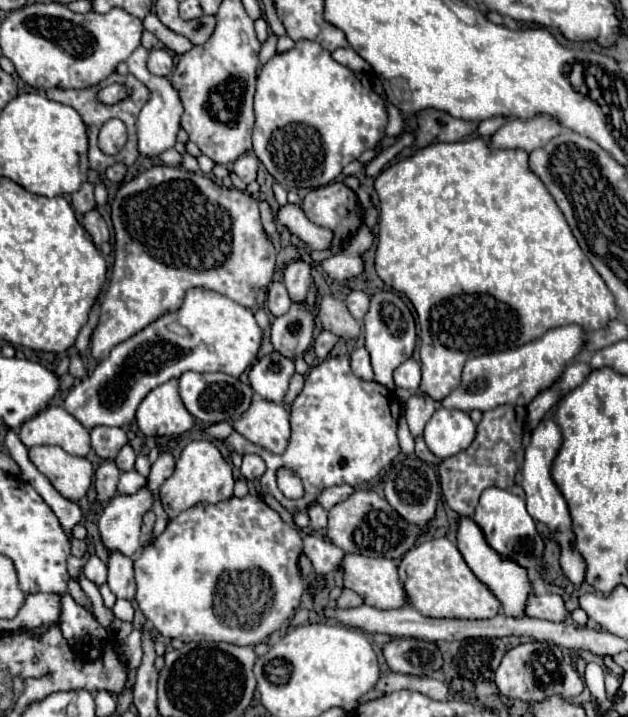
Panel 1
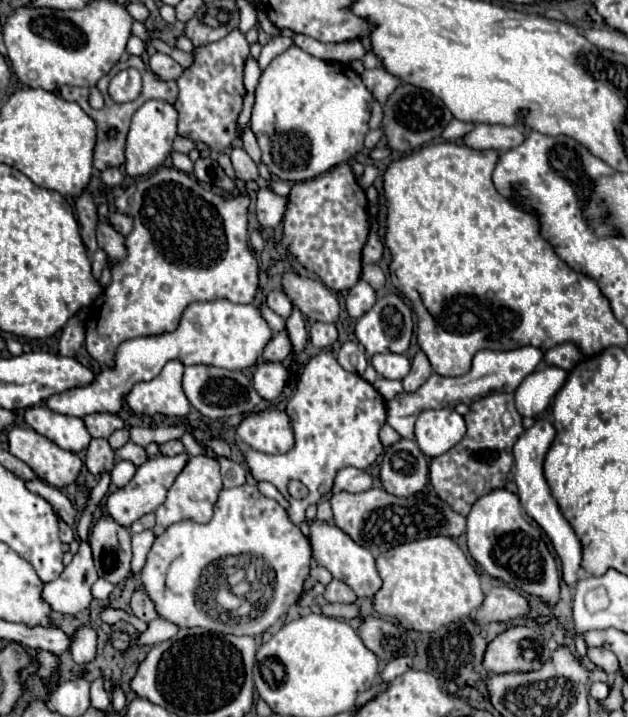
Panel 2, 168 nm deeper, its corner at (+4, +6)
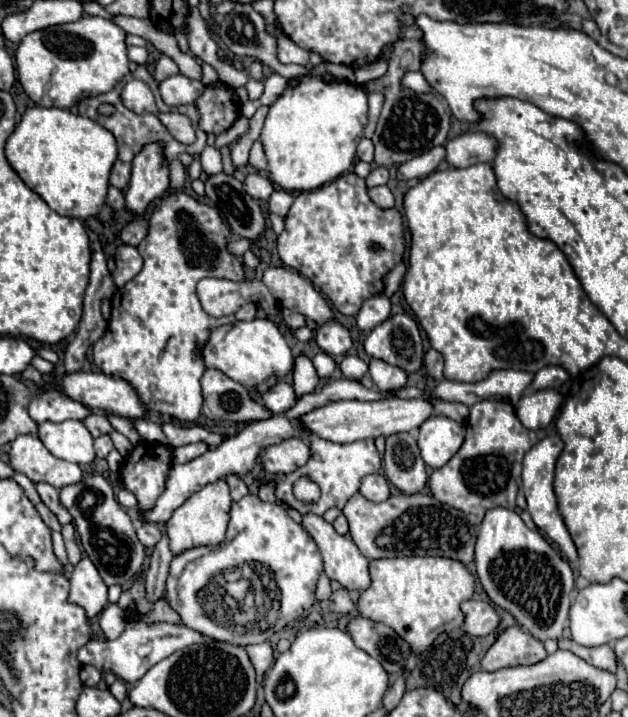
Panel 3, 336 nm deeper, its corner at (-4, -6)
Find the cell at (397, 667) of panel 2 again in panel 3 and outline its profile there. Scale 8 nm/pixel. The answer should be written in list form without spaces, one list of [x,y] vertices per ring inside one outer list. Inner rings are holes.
[[[402,556],[370,562],[372,584],[360,594],[358,610],[364,618],[382,622],[396,630],[420,656],[442,634],[464,624],[462,602],[476,592],[476,580],[460,562],[444,556]]]

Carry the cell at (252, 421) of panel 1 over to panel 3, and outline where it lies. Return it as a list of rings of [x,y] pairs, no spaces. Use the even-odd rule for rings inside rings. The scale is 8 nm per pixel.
[[[288,438],[264,448],[262,466],[266,474],[288,474],[308,462],[310,450],[302,438]]]

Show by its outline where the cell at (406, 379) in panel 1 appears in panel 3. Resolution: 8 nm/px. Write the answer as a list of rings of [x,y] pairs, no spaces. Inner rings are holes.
[[[370,360],[370,376],[374,380],[374,384],[382,390],[382,392],[392,392],[392,390],[400,390],[406,386],[408,382],[408,374],[398,368],[398,366],[390,366],[382,360]]]

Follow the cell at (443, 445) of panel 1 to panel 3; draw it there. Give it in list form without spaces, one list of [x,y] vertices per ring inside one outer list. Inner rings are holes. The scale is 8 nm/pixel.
[[[430,416],[420,426],[418,448],[430,468],[442,468],[462,446],[466,436],[464,424],[448,420],[448,416]]]

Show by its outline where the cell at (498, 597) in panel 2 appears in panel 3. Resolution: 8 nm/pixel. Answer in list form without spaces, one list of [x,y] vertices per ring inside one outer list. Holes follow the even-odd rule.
[[[468,600],[462,604],[462,612],[466,614],[462,628],[472,636],[488,636],[500,624],[496,606],[486,600]]]

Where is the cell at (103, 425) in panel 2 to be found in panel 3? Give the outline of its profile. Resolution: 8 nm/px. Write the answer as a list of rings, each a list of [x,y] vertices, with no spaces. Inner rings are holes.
[[[90,414],[88,416],[88,420],[84,420],[84,424],[86,424],[86,428],[90,430],[90,434],[94,436],[94,438],[98,438],[98,436],[102,436],[102,434],[112,434],[114,432],[114,428],[112,428],[112,424],[108,422],[108,418],[104,416],[104,414]]]

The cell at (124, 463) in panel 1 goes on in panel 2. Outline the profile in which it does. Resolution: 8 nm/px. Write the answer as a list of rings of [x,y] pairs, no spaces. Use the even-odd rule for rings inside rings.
[[[122,428],[122,430],[116,430],[110,438],[108,438],[108,442],[110,442],[110,446],[114,448],[114,450],[118,450],[118,448],[122,448],[126,442],[130,440],[130,434],[128,434],[128,430],[126,428]]]

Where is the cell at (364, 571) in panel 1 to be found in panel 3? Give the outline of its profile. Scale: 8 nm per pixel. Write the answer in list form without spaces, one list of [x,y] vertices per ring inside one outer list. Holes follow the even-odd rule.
[[[308,514],[304,516],[302,524],[306,526],[306,532],[314,538],[314,542],[320,548],[320,554],[324,558],[324,572],[330,580],[338,580],[342,584],[342,588],[346,590],[358,590],[364,592],[370,588],[372,580],[370,580],[370,570],[368,570],[368,558],[358,550],[358,546],[348,538],[348,536],[340,536],[336,534],[336,530],[332,528],[332,524],[324,522],[324,518],[316,516],[316,514]]]

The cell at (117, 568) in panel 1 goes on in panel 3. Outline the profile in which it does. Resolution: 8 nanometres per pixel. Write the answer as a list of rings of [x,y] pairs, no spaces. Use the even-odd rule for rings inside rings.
[[[84,474],[84,478],[78,484],[70,484],[60,490],[60,502],[72,514],[80,542],[82,542],[88,558],[98,568],[104,584],[106,586],[118,584],[124,590],[130,588],[134,584],[138,572],[142,570],[144,546],[136,538],[132,520],[116,502],[108,480],[102,478],[100,474]]]

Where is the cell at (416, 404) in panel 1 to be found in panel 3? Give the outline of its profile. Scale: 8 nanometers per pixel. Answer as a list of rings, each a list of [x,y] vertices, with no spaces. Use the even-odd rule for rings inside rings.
[[[428,350],[424,356],[424,370],[428,378],[434,380],[442,380],[442,356],[436,350]]]

